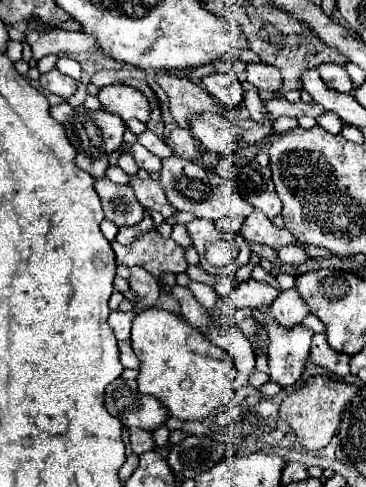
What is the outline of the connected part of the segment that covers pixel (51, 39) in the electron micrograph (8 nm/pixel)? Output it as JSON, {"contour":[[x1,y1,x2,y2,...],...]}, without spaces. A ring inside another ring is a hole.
{"contour":[[46,30,26,32,26,42,32,46,32,54,36,60,48,56,48,54,84,54,84,52,96,52,98,44,92,34,86,32,68,32,68,30]]}

